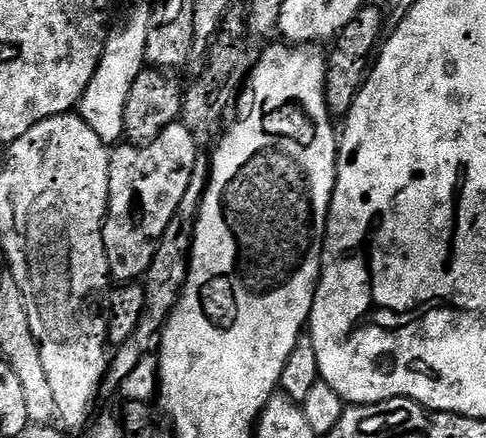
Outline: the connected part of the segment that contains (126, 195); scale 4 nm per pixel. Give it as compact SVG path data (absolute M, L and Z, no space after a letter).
M176 123L165 127L165 131L157 135L157 139L142 147L134 143L119 143L111 149L109 207L107 219L103 222L103 238L111 277L119 280L119 283L135 283L146 278L159 240L165 235L165 227L169 227L177 207L181 207L181 199L185 199L185 191L189 191L189 183L195 170L200 168L198 144L200 145L200 142L187 125Z

